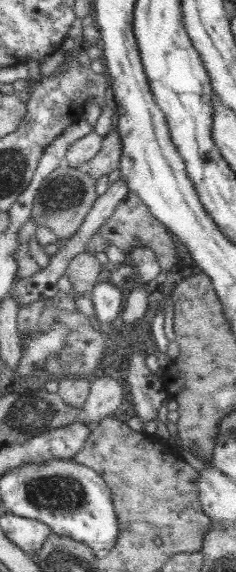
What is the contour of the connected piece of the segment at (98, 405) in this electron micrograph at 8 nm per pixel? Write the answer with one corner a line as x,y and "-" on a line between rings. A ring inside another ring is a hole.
97,374
90,384
86,402
81,407
80,420
95,426
102,418
111,416
123,404
123,385
119,380

